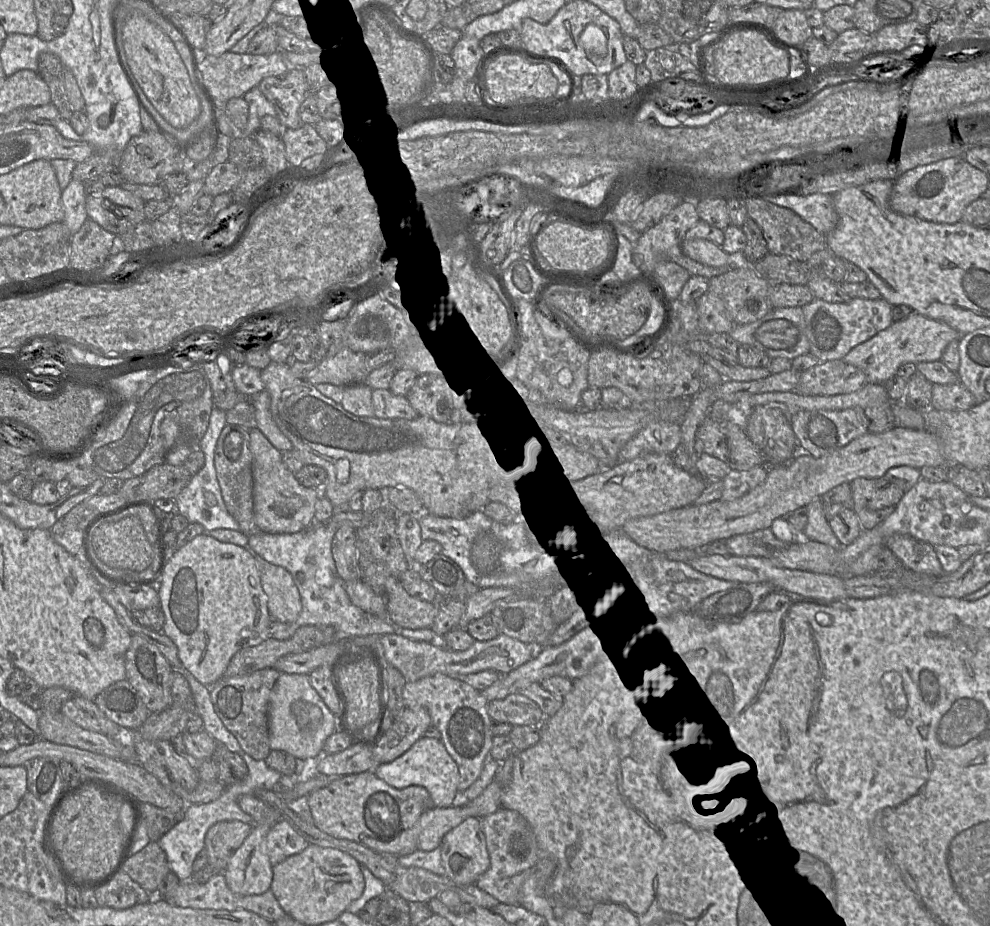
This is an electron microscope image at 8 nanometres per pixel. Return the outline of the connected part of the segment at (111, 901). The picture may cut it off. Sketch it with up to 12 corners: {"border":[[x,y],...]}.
{"border":[[124,872],[94,890],[98,906],[126,909],[150,894]]}

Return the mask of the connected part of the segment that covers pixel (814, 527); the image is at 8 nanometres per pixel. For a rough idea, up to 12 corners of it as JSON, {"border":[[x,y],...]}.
{"border":[[822,499],[806,508],[801,537],[839,550],[842,546],[824,515]]}

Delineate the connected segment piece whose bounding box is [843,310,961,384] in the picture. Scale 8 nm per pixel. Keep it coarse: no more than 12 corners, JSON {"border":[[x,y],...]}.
{"border":[[913,310],[843,360],[868,384],[940,360],[960,333]]}

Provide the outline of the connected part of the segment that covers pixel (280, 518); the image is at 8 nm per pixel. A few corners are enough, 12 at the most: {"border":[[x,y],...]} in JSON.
{"border":[[250,430],[253,512],[262,533],[315,522],[321,491],[301,485]]}

